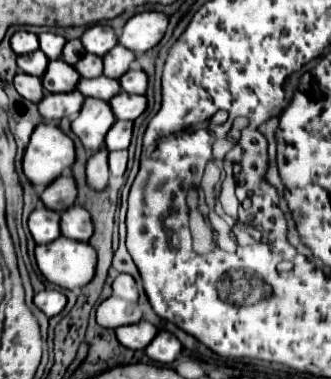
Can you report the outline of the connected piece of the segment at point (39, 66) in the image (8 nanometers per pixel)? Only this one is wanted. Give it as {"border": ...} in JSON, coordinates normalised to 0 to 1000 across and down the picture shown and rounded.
{"border":[[[100,135],[94,145],[57,145],[51,150],[57,182],[82,198],[124,203],[130,187],[142,182],[142,166],[148,166],[148,156],[142,156],[142,145],[130,145],[130,135]]]}

